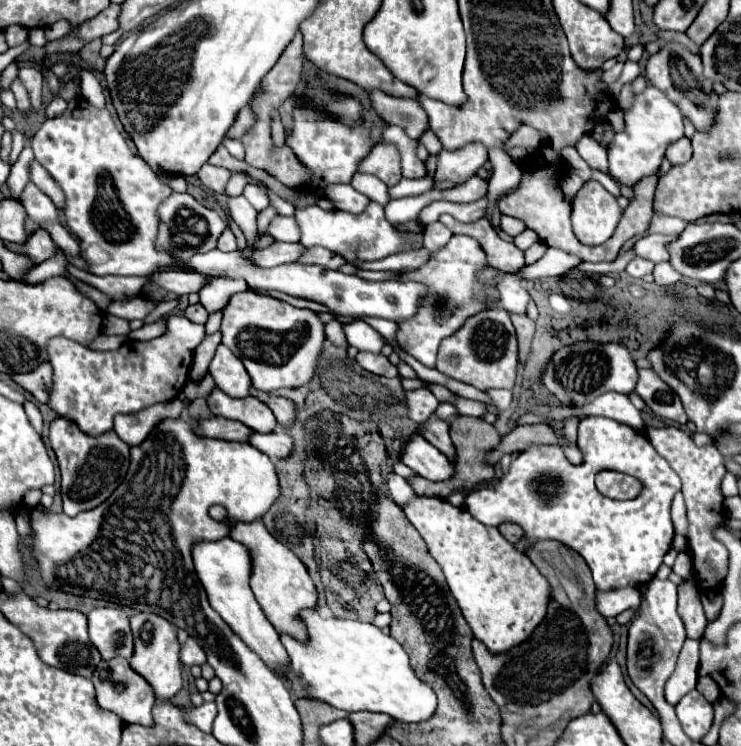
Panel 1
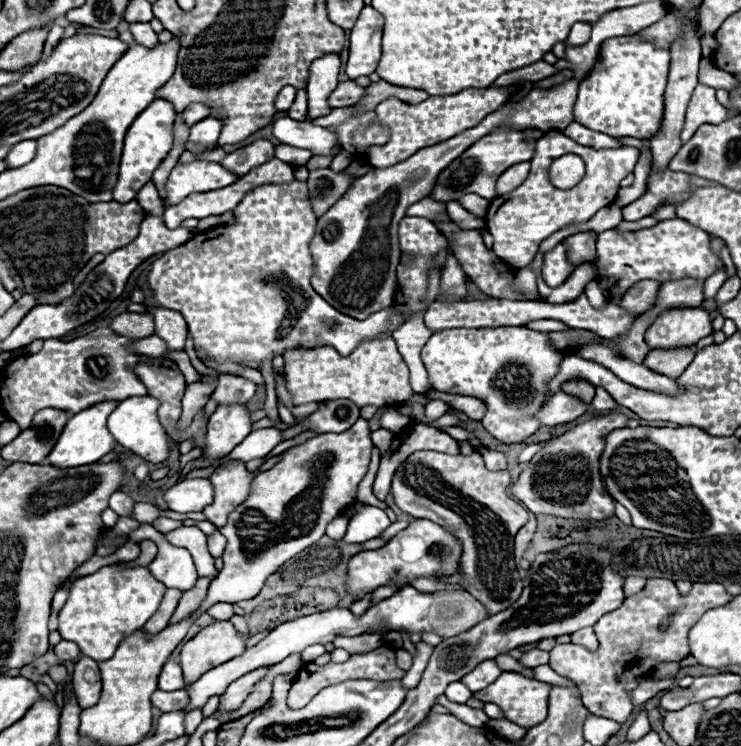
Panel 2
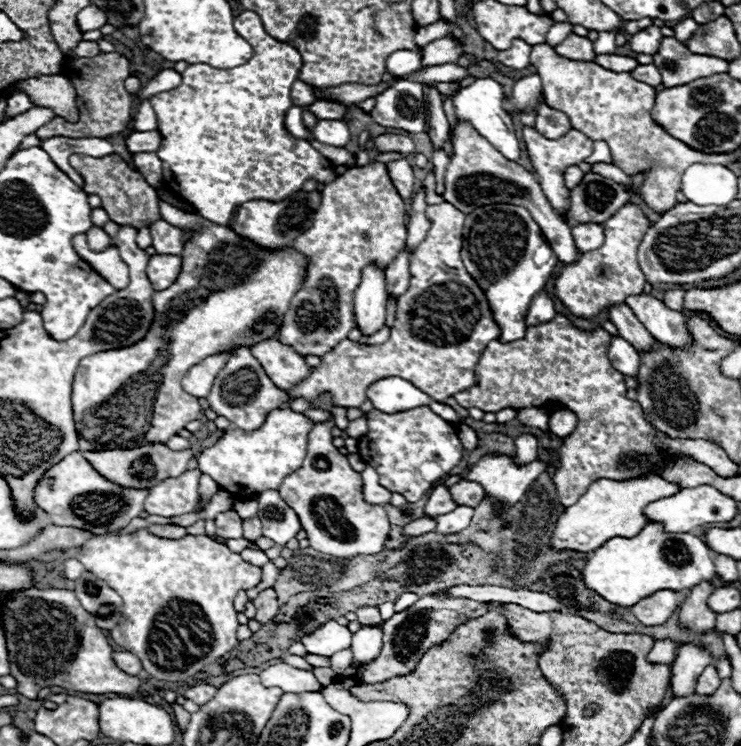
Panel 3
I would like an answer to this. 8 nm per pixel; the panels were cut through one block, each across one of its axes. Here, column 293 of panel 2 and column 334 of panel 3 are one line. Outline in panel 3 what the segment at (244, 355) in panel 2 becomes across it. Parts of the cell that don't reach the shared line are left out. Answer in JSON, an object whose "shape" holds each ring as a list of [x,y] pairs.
{"shape":[[[376,162],[364,168],[350,168],[338,176],[332,184],[326,184],[322,190],[320,208],[314,212],[312,226],[294,240],[292,248],[308,258],[306,278],[300,290],[292,296],[290,306],[282,318],[282,328],[278,340],[298,348],[304,356],[324,356],[338,342],[342,342],[350,330],[356,328],[354,320],[354,292],[362,282],[362,270],[370,264],[386,270],[392,260],[398,256],[406,244],[406,208],[404,200],[398,196],[390,176],[386,176],[386,164]]]}

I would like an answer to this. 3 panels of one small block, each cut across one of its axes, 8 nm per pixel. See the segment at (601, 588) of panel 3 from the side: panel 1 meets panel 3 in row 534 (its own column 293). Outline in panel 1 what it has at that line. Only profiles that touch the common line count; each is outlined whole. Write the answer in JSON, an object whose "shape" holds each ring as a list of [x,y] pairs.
{"shape":[[[302,610],[300,618],[302,624],[306,626],[308,640],[302,642],[302,640],[294,640],[294,636],[290,634],[280,634],[280,640],[288,650],[290,666],[288,670],[278,672],[278,676],[282,676],[282,680],[286,682],[286,688],[296,698],[320,700],[346,712],[358,712],[358,710],[382,712],[400,722],[424,722],[434,714],[436,694],[430,690],[428,684],[416,678],[414,670],[410,668],[408,654],[392,636],[382,634],[382,630],[376,628],[374,624],[366,624],[358,620],[342,620],[334,616],[322,618],[318,610]]]}

